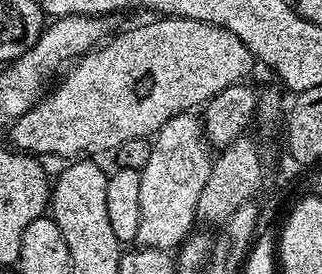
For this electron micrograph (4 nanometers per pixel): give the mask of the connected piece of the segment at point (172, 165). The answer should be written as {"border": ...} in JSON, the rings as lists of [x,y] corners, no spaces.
{"border":[[[194,113],[173,116],[153,135],[149,164],[139,171],[141,176],[141,225],[137,228],[135,242],[140,247],[148,246],[168,252],[183,245],[196,225],[197,202],[208,180],[213,161],[213,150],[203,132],[203,123]]]}

